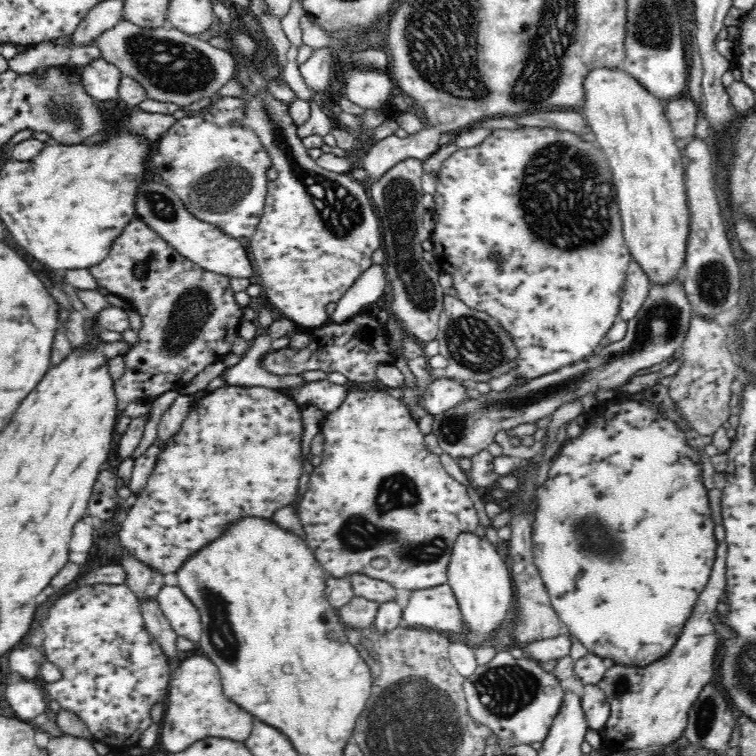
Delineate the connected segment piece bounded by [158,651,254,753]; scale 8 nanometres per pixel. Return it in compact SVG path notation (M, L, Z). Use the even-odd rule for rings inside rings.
M203 653L179 661L171 670L168 705L160 724L160 742L164 751L179 753L202 738L238 738L246 740L254 728L254 718L238 704L230 702L220 686L218 668Z

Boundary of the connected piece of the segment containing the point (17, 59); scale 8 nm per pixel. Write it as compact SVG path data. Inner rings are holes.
M38 43L29 46L25 53L18 53L7 60L10 70L18 74L29 74L44 66L82 68L93 60L102 59L96 45L76 47L76 45L54 46L50 43Z

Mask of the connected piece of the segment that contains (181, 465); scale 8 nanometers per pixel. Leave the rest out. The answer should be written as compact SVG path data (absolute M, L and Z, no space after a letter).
M227 385L195 400L180 430L163 448L134 506L120 518L119 537L124 550L154 570L170 574L181 568L186 558L218 538L234 520L242 516L271 519L278 508L295 504L300 477L309 468L302 455L302 408L284 393L262 386Z

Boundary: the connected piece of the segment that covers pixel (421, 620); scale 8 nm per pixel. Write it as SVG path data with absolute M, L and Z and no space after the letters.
M448 584L412 591L403 621L439 633L466 634L458 601Z

